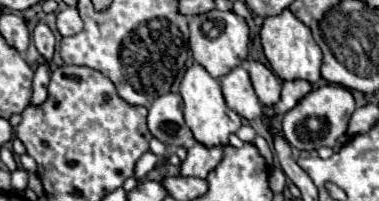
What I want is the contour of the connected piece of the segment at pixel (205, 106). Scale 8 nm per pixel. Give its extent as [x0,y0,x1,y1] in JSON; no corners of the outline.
[180,63,242,147]

